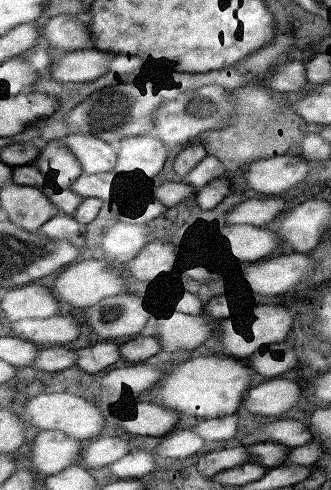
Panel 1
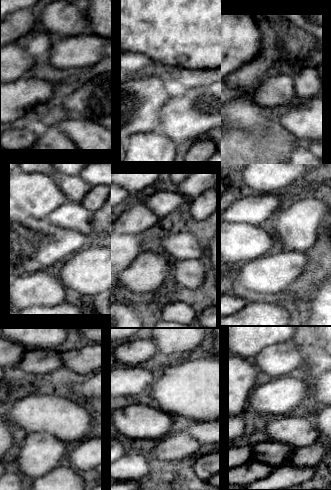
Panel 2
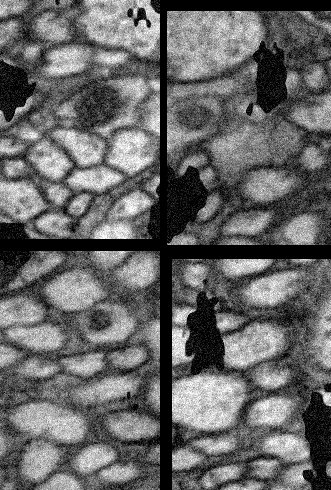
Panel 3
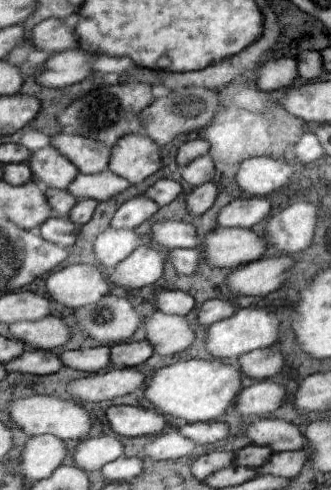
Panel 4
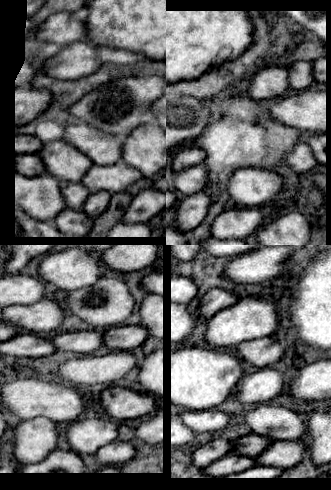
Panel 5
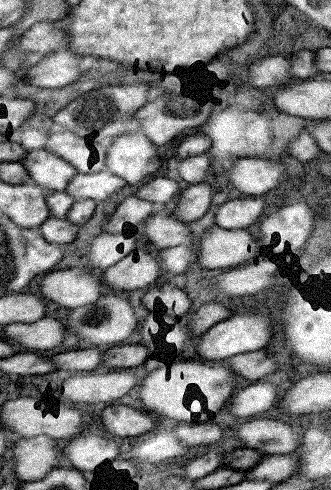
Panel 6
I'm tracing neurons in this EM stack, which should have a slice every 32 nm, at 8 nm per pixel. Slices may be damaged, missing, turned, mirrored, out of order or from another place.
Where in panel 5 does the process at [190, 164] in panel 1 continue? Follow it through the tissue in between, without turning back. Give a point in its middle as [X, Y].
[189, 157]

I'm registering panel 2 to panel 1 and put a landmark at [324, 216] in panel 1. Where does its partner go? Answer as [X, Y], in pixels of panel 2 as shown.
[323, 214]

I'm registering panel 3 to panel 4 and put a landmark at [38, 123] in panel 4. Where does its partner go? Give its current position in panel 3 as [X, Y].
[32, 116]

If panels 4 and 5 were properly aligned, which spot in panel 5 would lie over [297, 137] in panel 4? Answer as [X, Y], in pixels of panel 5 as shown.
[292, 148]

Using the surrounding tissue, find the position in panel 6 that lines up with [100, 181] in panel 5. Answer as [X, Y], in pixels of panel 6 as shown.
[85, 189]

